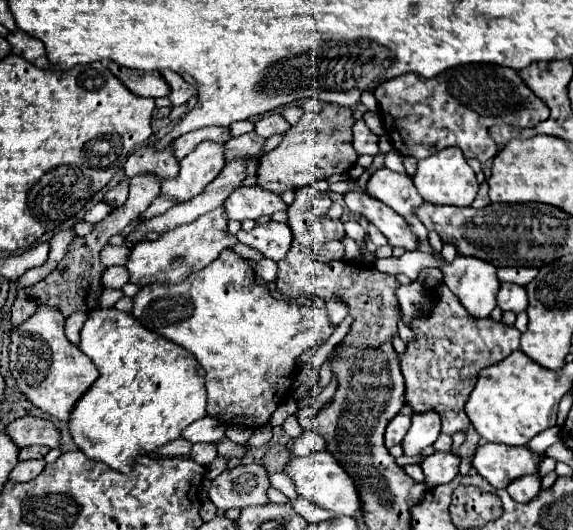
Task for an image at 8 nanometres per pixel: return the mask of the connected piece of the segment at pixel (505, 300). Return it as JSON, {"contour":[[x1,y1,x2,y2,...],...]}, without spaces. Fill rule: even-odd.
{"contour":[[502,283,500,291,496,295,496,301,498,301,498,307,502,311,520,313,520,311,524,311,528,307,524,287,522,285,514,285,514,283]]}

